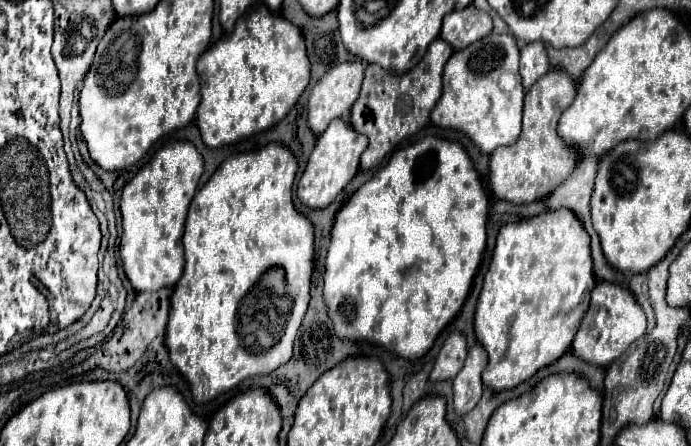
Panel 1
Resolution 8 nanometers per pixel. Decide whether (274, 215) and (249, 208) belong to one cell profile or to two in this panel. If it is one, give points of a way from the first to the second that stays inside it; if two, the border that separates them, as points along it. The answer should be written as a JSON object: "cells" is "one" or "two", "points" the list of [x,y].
{"cells":"one","points":[[253,213]]}

